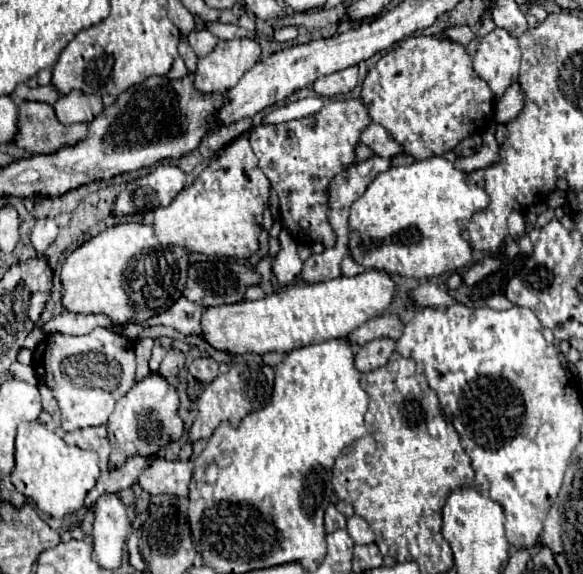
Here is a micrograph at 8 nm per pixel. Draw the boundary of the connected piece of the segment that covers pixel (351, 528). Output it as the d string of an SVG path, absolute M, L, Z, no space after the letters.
M352 516L352 518L348 518L348 534L350 534L350 538L356 542L356 544L372 544L374 542L374 532L372 532L372 528L368 526L368 522L364 520L364 518L360 518L360 516Z

